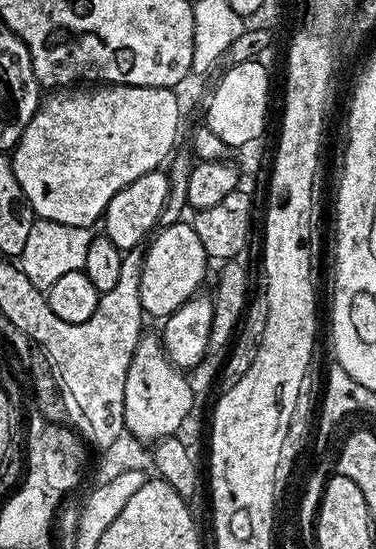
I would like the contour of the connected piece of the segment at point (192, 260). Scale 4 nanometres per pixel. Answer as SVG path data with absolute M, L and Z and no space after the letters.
M181 221L169 227L160 227L151 236L144 251L140 296L145 316L152 318L153 315L157 321L163 321L186 305L186 301L197 298L199 291L196 290L203 285L208 266L208 254L206 249L202 249L202 241L198 241L198 233L194 233L191 222Z

